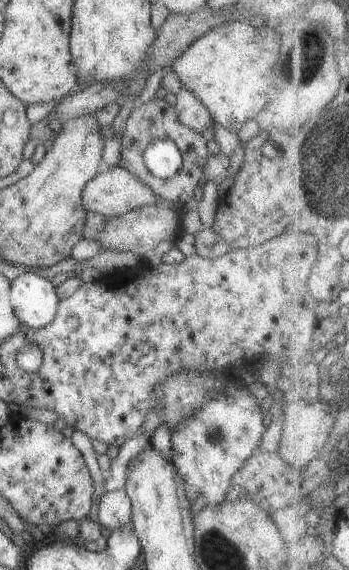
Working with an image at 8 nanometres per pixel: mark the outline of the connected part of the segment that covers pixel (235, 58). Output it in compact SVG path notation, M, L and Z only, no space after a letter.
M274 20L261 28L239 22L215 26L194 40L169 67L177 74L181 86L190 91L207 108L212 122L221 124L226 130L236 132L242 122L248 118L252 119L267 103L272 87L270 82L274 82L272 70L278 56L280 27L280 22Z

